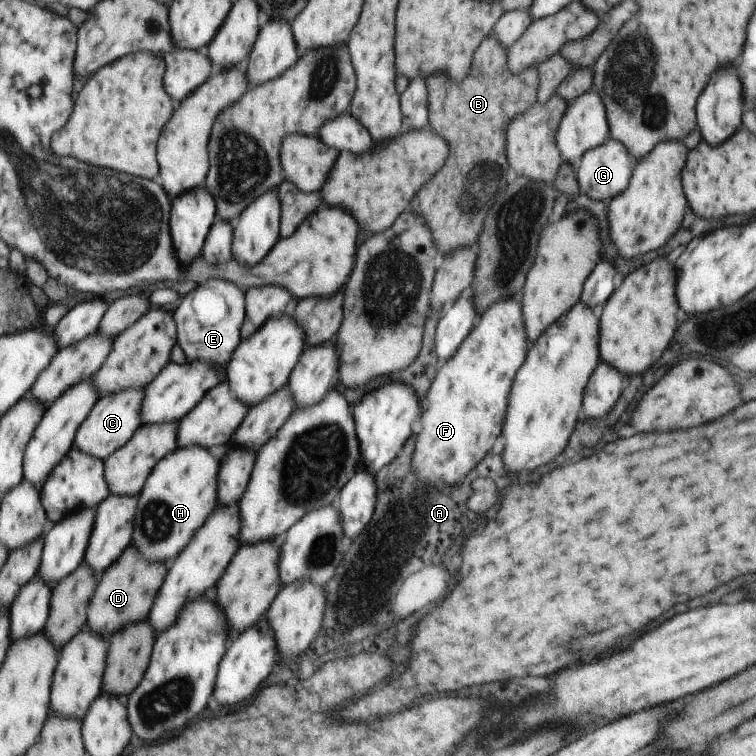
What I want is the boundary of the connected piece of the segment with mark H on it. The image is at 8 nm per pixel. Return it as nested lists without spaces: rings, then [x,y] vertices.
[[[199,446],[167,454],[153,469],[153,474],[139,498],[139,528],[133,544],[149,562],[167,562],[182,553],[195,532],[217,508],[217,477],[220,461]]]

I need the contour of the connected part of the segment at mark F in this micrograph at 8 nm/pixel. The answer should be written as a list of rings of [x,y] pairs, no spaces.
[[[507,298],[507,300],[499,300],[499,302],[495,302],[494,305],[489,306],[483,314],[481,314],[481,318],[479,320],[476,319],[476,322],[471,327],[471,330],[463,337],[461,344],[457,346],[457,350],[449,356],[449,358],[440,363],[439,367],[436,370],[436,374],[432,379],[431,386],[427,389],[426,395],[424,396],[424,411],[423,416],[420,418],[419,428],[416,430],[417,438],[415,440],[413,454],[411,455],[411,470],[413,470],[413,474],[417,476],[417,480],[421,480],[421,482],[425,482],[425,484],[431,484],[431,486],[435,486],[435,488],[445,488],[445,486],[453,486],[453,484],[457,484],[457,482],[461,482],[463,478],[465,478],[465,474],[467,472],[473,470],[473,466],[475,464],[479,464],[481,462],[481,458],[489,452],[489,448],[493,446],[493,442],[495,442],[495,438],[499,436],[499,430],[501,428],[501,422],[503,422],[503,414],[505,414],[505,402],[507,402],[507,394],[509,394],[509,386],[513,386],[511,384],[511,378],[513,378],[513,374],[515,374],[515,370],[519,369],[521,366],[521,362],[523,362],[523,356],[527,352],[525,352],[525,348],[529,350],[527,346],[527,336],[523,334],[526,330],[526,326],[521,326],[521,316],[522,308],[521,302],[516,301],[513,298]]]

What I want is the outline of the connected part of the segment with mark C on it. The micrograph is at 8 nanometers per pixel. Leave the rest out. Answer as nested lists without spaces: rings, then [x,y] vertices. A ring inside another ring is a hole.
[[[128,389],[124,392],[108,395],[98,401],[91,412],[91,418],[83,424],[77,436],[77,448],[95,458],[103,458],[103,462],[121,446],[125,446],[142,426],[142,403],[146,394],[145,389]]]

